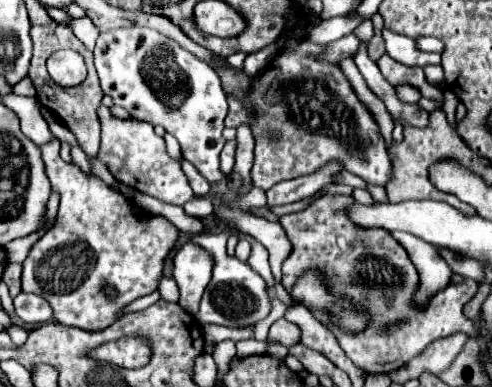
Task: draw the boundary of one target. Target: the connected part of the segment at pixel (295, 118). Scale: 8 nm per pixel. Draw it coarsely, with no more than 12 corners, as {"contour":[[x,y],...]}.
{"contour":[[323,48],[273,58],[225,126],[255,136],[253,186],[333,158],[391,180],[371,112]]}

